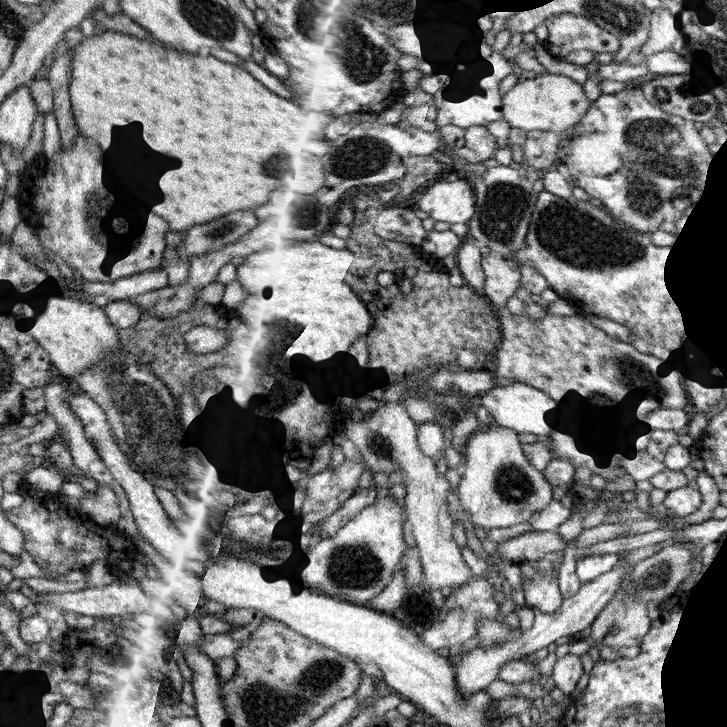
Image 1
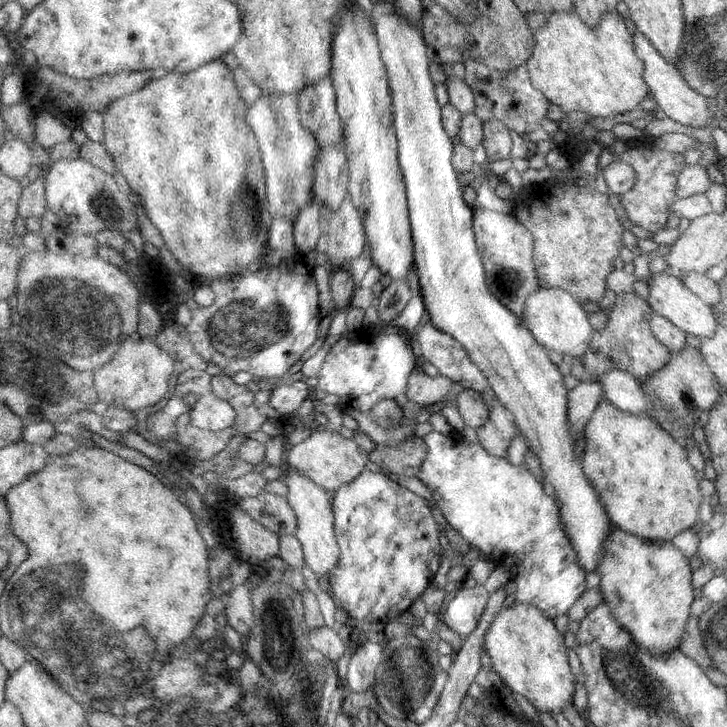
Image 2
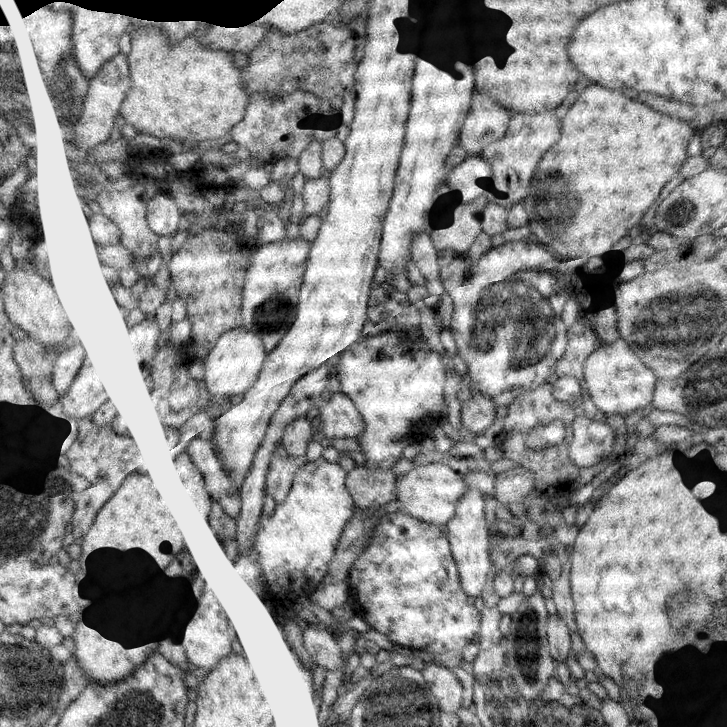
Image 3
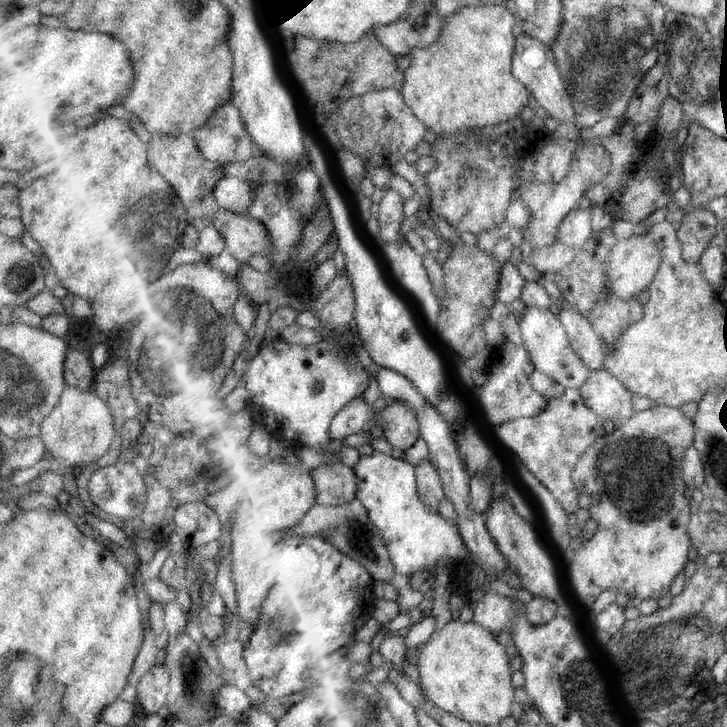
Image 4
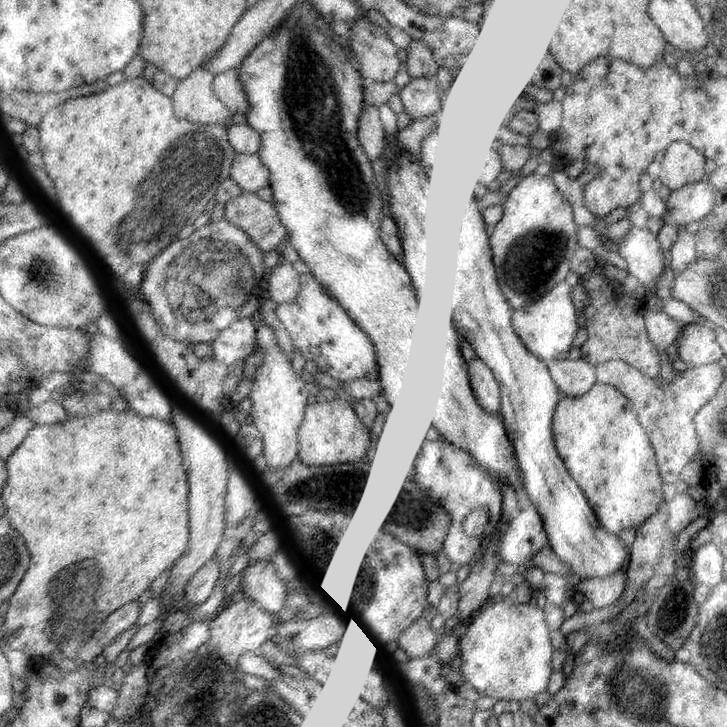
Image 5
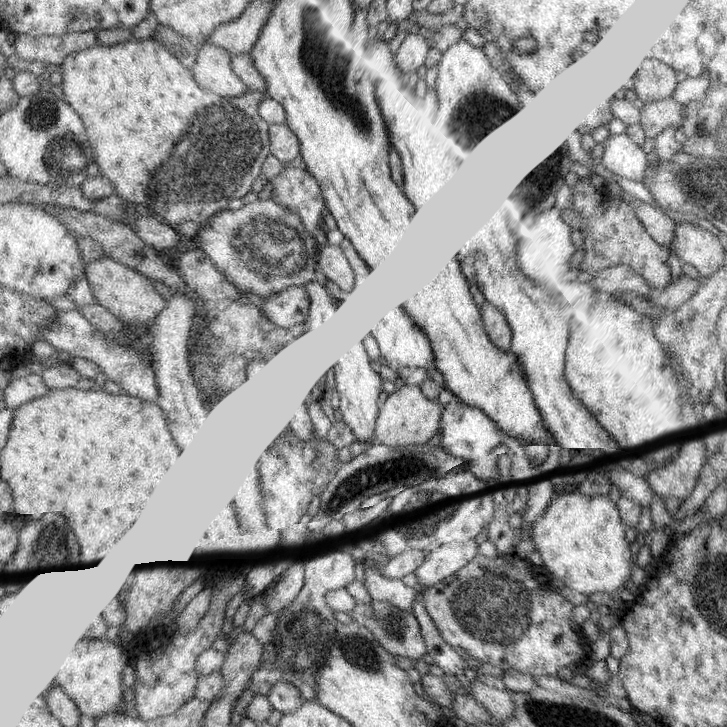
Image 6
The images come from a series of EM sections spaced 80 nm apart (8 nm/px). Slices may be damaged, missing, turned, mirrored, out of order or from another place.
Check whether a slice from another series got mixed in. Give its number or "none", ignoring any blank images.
1

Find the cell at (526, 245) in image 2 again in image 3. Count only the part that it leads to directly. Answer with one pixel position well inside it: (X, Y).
(269, 293)

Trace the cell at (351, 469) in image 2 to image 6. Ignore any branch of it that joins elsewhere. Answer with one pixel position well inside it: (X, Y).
(406, 418)

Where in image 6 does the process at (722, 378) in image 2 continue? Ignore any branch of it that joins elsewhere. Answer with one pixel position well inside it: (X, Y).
(704, 251)

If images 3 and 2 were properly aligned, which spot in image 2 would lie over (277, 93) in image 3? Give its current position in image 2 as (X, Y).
(497, 52)

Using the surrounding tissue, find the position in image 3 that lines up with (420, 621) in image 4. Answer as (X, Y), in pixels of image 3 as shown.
(311, 627)

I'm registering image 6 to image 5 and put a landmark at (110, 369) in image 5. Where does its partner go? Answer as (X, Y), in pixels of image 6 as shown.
(93, 352)

